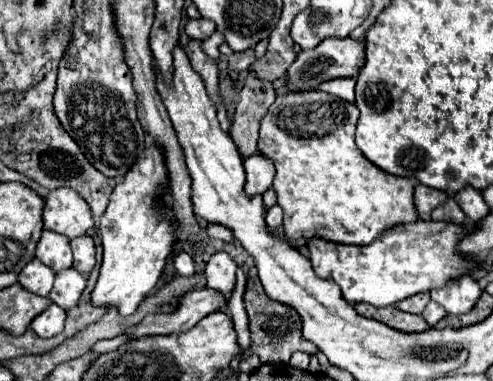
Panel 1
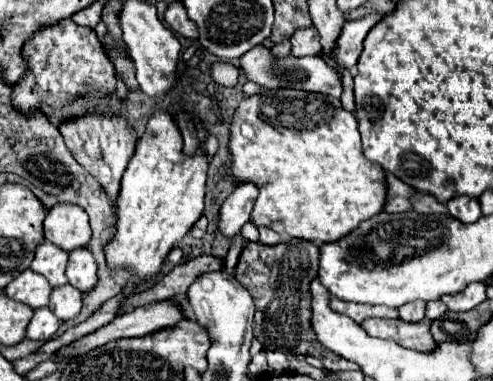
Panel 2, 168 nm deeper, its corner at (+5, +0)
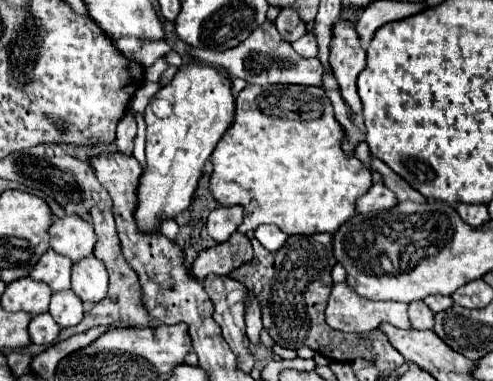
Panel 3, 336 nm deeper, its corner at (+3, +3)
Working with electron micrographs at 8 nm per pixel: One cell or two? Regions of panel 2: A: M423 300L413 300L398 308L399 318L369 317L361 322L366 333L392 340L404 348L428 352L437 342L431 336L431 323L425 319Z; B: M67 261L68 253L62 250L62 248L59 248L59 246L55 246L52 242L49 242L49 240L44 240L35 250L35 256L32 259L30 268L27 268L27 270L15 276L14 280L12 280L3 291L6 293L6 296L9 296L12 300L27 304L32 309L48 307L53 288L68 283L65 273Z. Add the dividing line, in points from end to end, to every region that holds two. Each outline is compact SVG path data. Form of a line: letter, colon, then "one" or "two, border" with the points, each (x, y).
A: two, border (399, 319), (405, 321), (424, 319)
B: two, border (29, 268), (40, 273), (52, 289)

